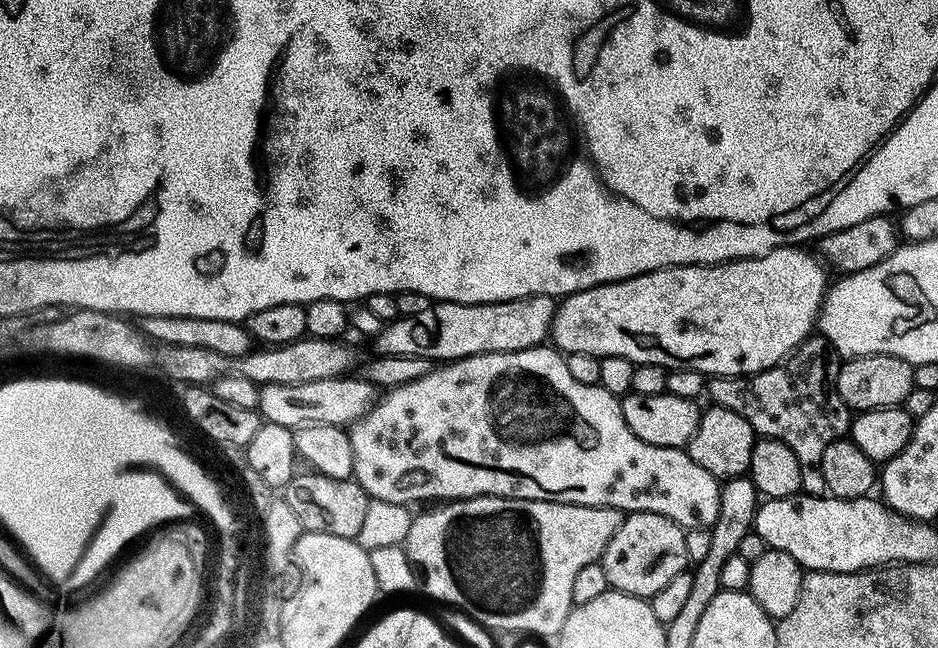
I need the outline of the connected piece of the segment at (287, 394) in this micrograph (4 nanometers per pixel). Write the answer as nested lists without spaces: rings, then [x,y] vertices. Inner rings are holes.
[[[349,374],[318,382],[298,382],[296,386],[263,385],[260,388],[258,411],[267,423],[293,430],[301,428],[304,424],[344,428],[361,420],[372,409],[377,399],[378,389],[375,384],[359,375]]]

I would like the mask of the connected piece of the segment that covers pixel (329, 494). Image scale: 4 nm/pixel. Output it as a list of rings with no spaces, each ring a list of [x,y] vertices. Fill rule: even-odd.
[[[308,470],[305,476],[294,474],[282,490],[282,498],[291,512],[298,518],[303,531],[338,534],[338,538],[354,540],[365,521],[366,508],[370,497],[355,478],[326,478]]]

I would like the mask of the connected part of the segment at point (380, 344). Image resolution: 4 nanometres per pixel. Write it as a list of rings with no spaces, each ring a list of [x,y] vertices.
[[[546,294],[489,304],[437,300],[429,303],[422,314],[400,316],[385,323],[381,332],[374,337],[375,351],[382,356],[409,356],[447,362],[487,352],[539,348],[549,339],[557,303],[557,297]]]

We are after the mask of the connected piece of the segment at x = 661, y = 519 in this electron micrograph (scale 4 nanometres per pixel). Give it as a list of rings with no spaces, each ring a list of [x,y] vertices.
[[[629,512],[606,546],[602,563],[609,589],[631,596],[651,598],[677,574],[689,571],[685,529],[670,518],[653,512]]]

